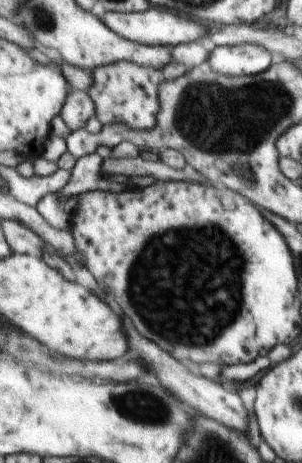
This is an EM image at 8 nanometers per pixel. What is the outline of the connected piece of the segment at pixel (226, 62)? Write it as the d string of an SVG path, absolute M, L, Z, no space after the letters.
M252 43L216 46L207 59L213 71L226 76L257 75L273 65L268 48Z

